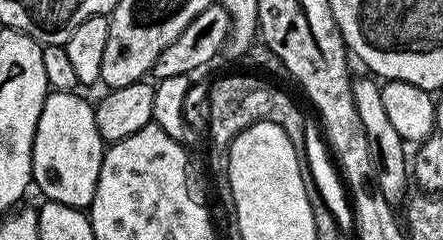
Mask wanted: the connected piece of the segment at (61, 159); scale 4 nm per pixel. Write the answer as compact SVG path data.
M51 90L43 101L37 132L33 140L31 181L46 201L90 207L97 192L99 169L103 163L105 143L97 128L94 105L70 90Z

